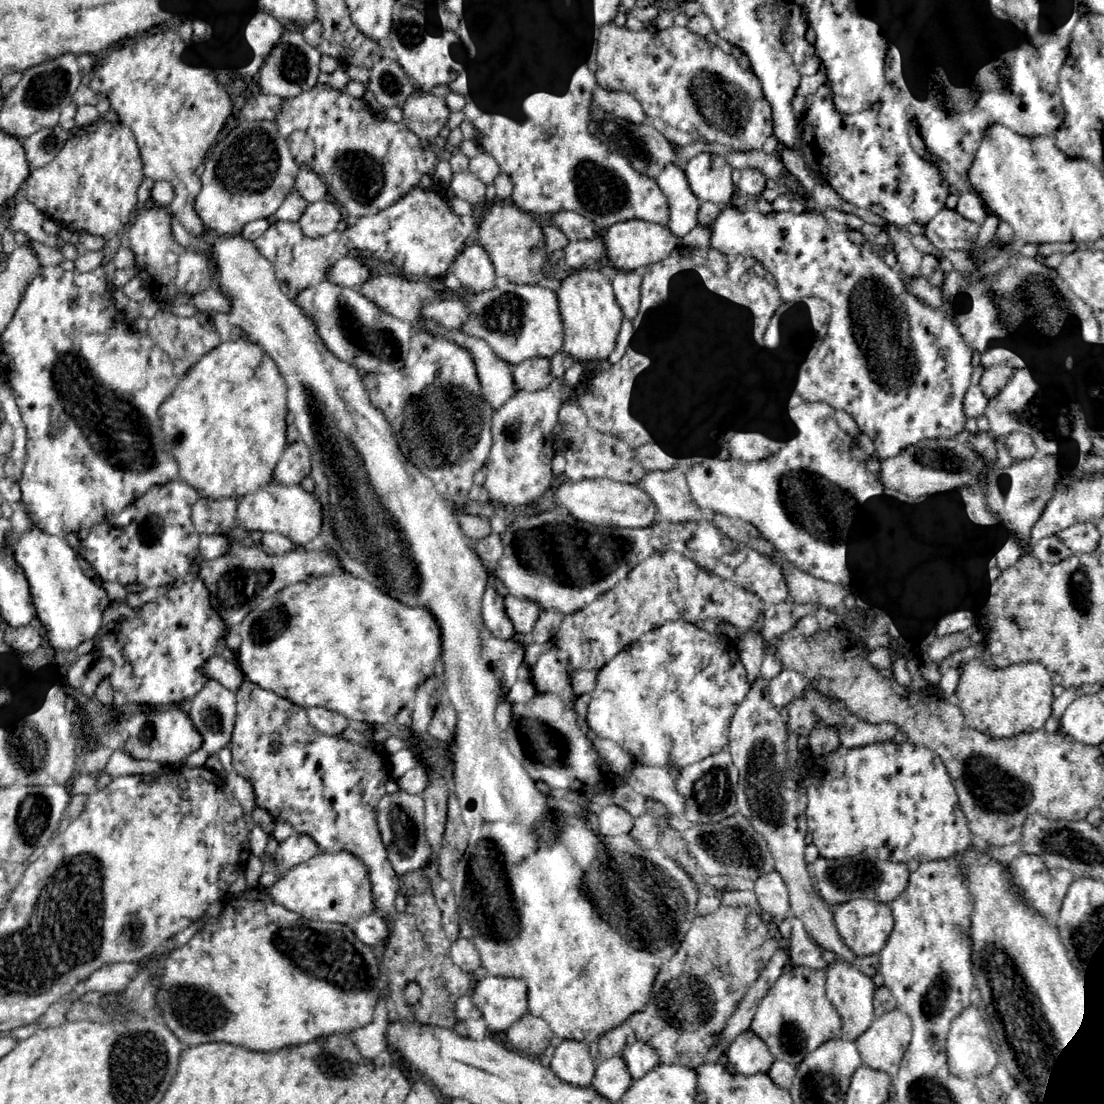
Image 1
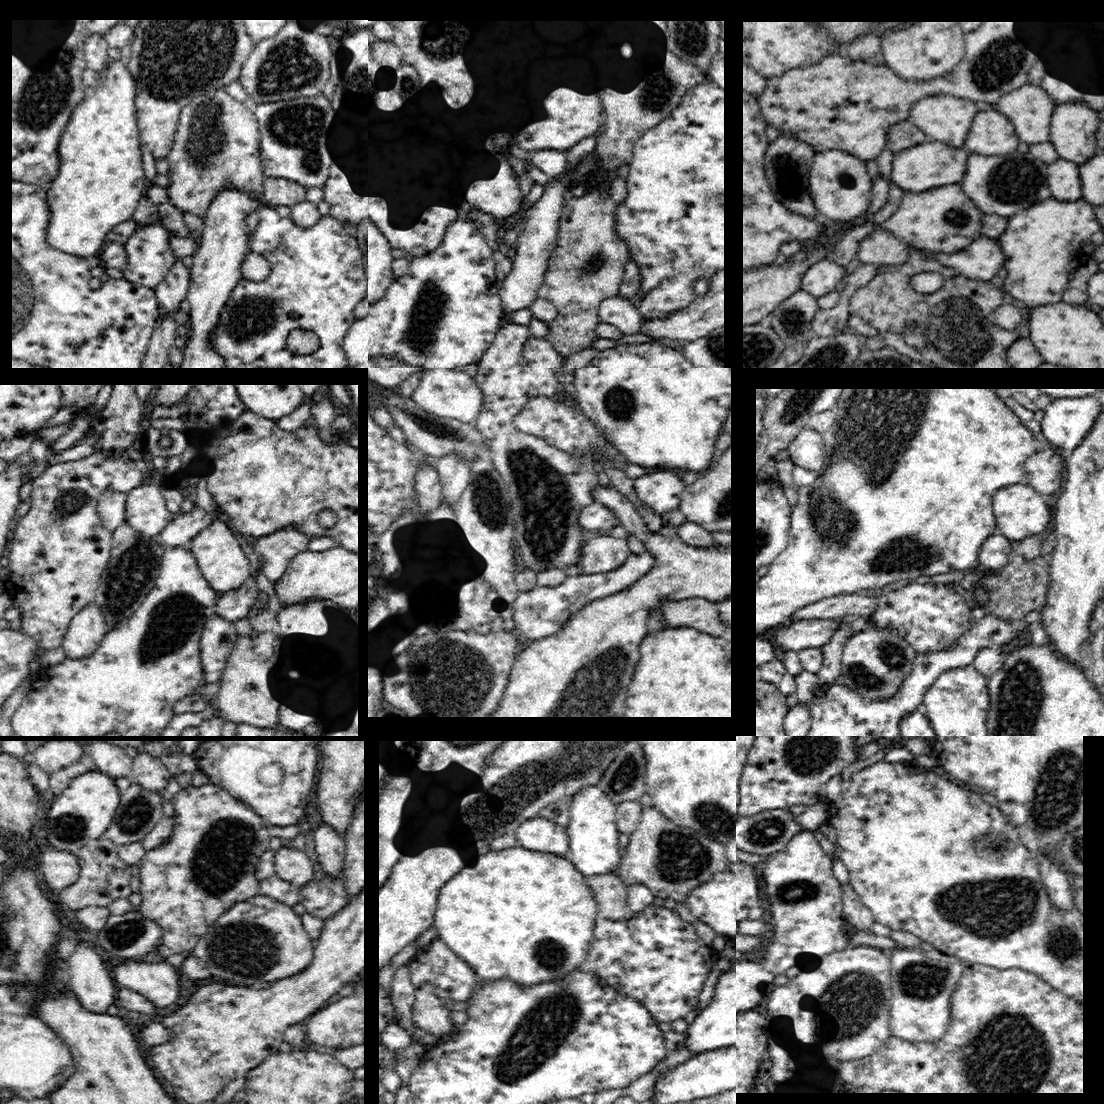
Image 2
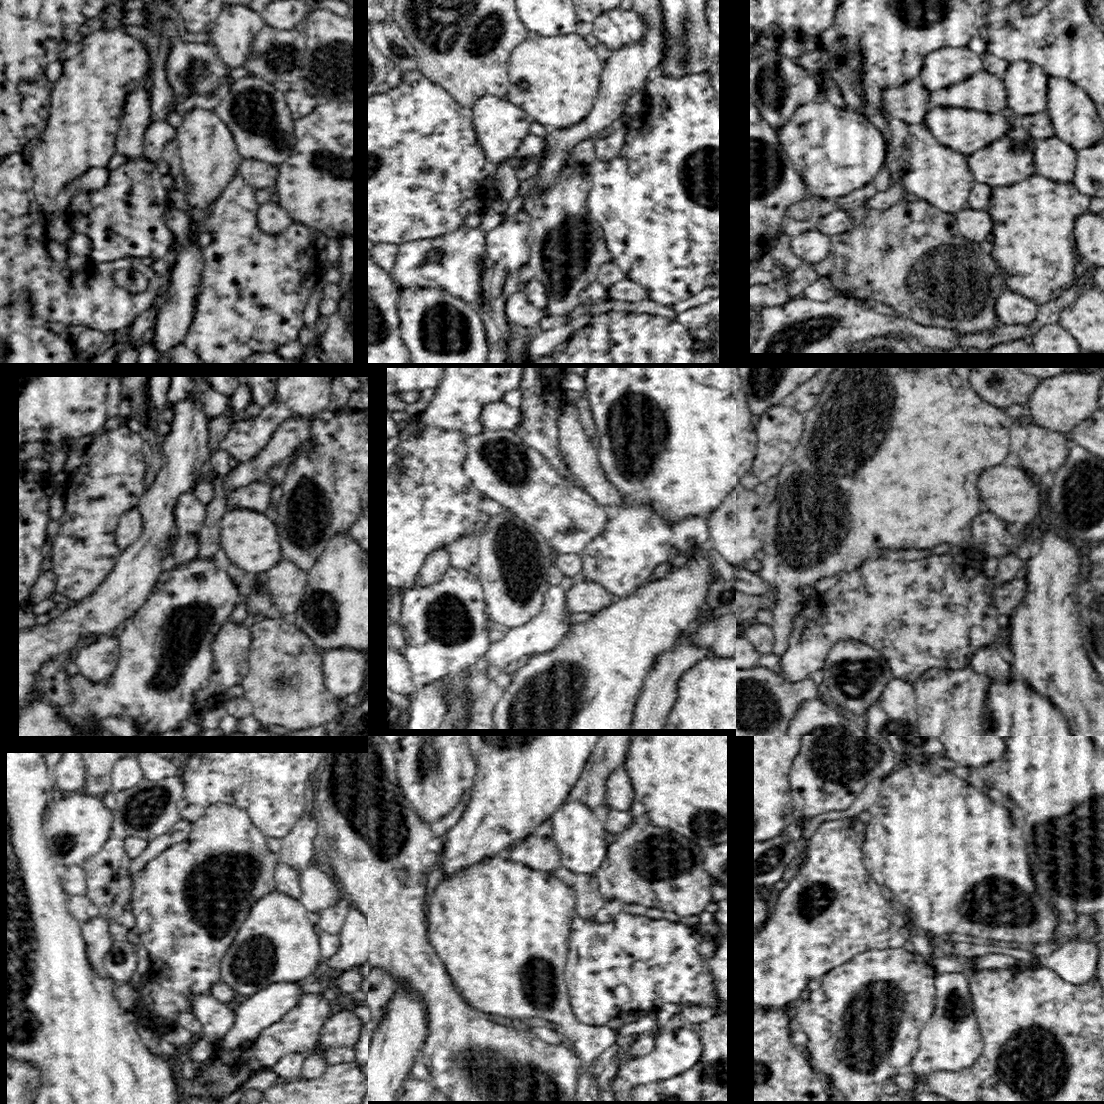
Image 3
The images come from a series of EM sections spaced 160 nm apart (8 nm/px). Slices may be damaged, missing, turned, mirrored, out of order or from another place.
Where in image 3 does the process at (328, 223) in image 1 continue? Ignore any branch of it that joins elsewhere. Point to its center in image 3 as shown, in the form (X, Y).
(318, 892)

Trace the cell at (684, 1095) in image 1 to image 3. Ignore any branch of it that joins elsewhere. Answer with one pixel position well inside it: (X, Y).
(1098, 324)

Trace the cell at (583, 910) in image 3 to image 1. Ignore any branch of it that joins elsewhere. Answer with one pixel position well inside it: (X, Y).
(213, 517)

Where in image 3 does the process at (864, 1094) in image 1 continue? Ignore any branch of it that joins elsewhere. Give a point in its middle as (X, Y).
(985, 93)

